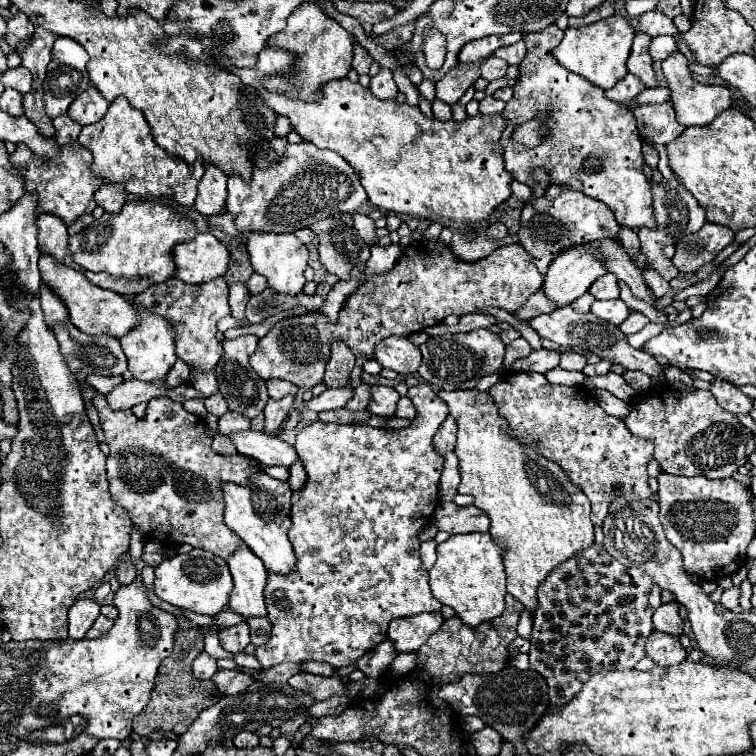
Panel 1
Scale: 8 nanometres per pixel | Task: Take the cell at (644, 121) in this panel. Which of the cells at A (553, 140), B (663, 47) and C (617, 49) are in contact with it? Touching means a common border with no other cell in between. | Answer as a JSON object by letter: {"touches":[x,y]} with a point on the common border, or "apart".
{"A":{"touches":[636,124]},"B":"apart","C":"apart"}

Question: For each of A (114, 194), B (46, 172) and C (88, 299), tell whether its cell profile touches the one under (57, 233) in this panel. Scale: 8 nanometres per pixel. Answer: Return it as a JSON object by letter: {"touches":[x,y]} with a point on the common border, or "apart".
{"A":"apart","B":{"touches":[54,216]},"C":{"touches":[61,262]}}

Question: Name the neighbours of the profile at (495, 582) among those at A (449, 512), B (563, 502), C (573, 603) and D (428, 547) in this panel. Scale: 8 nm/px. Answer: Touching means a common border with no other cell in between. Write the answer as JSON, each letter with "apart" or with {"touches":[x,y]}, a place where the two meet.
{"A":{"touches":[470,532]},"B":{"touches":[502,559]},"C":"apart","D":{"touches":[436,558]}}

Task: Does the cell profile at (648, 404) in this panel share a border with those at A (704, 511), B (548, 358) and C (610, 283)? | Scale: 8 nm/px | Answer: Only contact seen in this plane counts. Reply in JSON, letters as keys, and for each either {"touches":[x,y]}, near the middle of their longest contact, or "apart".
{"A":{"touches":[696,475]},"B":"apart","C":"apart"}

